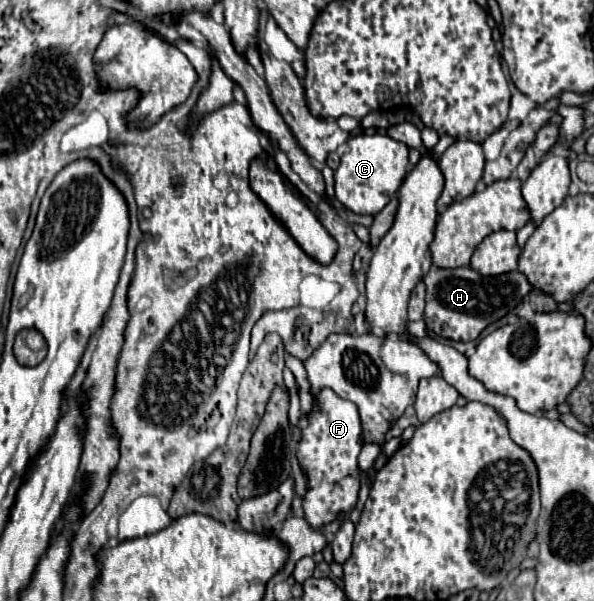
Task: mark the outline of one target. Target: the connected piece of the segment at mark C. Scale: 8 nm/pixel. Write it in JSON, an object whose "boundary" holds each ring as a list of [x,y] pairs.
{"boundary":[[[356,135],[346,143],[342,163],[334,173],[336,199],[358,215],[376,215],[384,205],[396,197],[398,187],[408,173],[408,147],[390,139],[388,135]]]}

